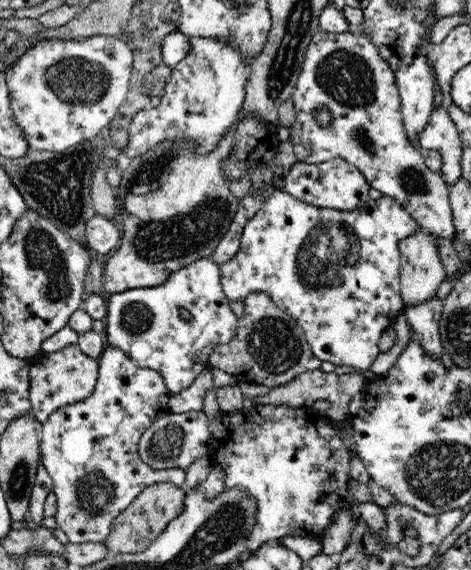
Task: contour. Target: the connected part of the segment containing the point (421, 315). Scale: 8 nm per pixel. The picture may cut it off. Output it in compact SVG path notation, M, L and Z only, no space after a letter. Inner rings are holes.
M435 294L427 302L408 306L402 312L407 318L409 327L412 326L412 330L415 332L412 338L420 342L425 352L434 358L440 358L443 351L439 333L443 310L443 300L440 300Z

